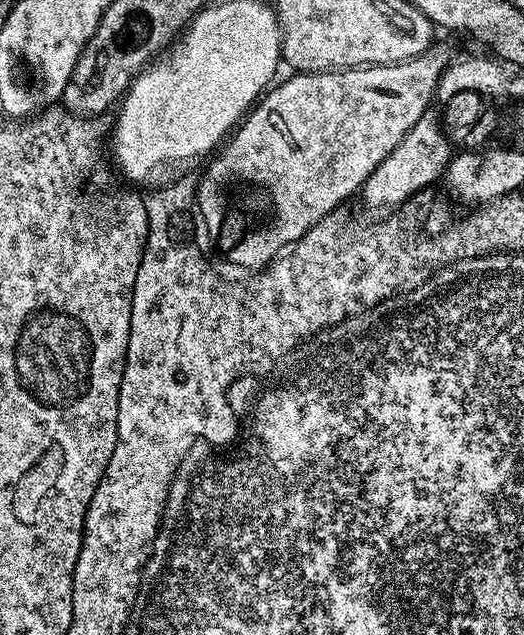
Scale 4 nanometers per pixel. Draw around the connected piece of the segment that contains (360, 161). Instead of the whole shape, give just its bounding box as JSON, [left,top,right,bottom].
[196,42,451,270]

